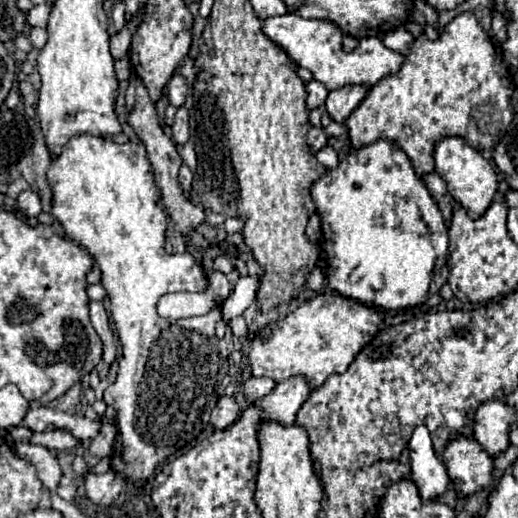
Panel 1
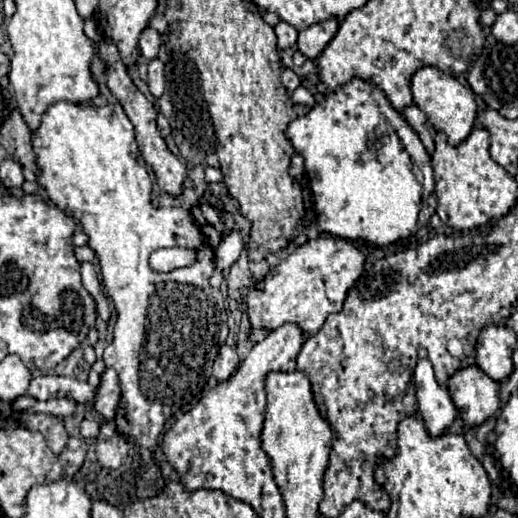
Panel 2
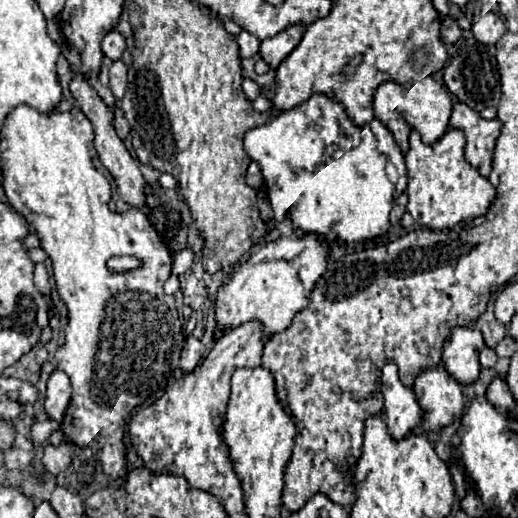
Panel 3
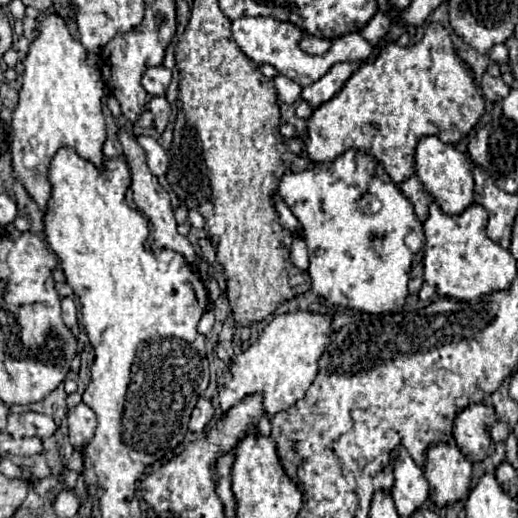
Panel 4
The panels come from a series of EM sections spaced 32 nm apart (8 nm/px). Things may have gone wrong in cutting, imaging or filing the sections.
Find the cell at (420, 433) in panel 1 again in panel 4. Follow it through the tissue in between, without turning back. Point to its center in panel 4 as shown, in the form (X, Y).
(412, 489)

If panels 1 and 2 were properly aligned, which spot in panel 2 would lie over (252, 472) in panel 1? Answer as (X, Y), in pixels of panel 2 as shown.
(260, 419)

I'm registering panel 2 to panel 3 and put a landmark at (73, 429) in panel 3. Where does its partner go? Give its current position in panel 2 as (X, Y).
(124, 424)

